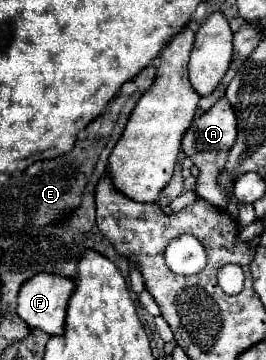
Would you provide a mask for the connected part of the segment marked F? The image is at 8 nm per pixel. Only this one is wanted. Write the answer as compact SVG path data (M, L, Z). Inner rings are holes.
M39 273L33 279L29 279L27 283L23 283L23 287L19 291L19 299L17 299L17 313L31 329L39 329L47 335L63 335L67 305L69 305L73 291L75 291L73 279Z

